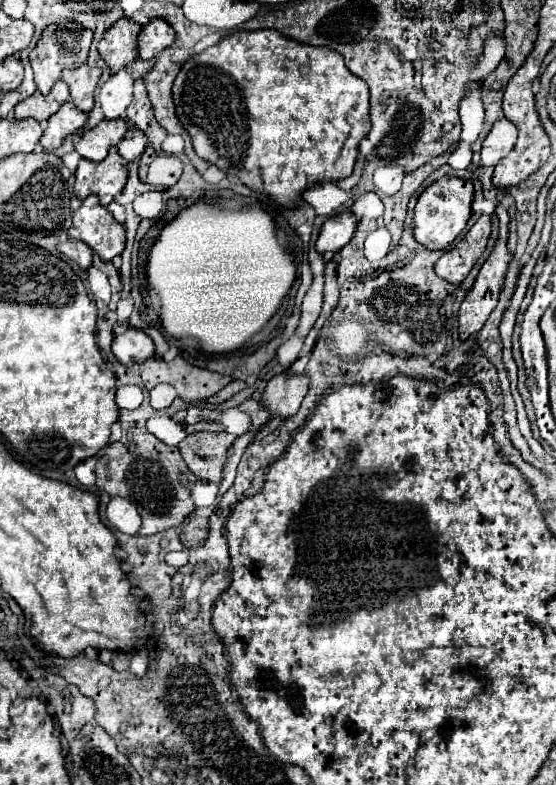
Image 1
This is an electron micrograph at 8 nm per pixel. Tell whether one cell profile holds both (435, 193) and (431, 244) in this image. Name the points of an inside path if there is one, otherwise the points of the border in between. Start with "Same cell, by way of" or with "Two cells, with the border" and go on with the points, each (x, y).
Same cell, by way of (423, 214)

